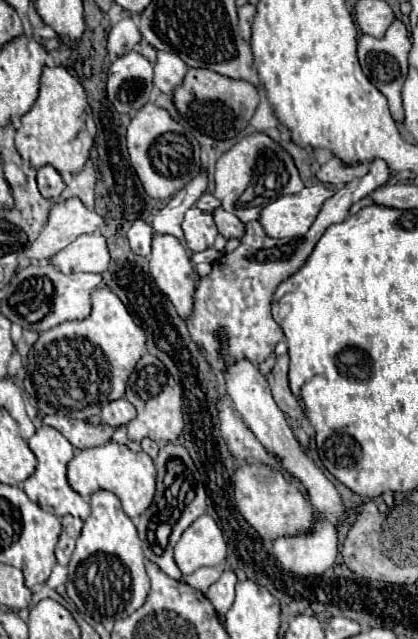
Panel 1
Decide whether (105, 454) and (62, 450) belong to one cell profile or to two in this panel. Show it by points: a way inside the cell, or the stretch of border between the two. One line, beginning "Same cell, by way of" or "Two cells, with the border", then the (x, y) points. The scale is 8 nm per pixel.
Two cells, with the border (76, 449), (72, 460), (69, 460), (67, 466), (68, 483), (70, 483), (70, 487), (76, 493), (89, 500)

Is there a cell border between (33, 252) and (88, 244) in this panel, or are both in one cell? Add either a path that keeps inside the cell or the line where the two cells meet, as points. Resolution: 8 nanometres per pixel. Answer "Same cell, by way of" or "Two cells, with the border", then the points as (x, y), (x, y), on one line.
Two cells, with the border (49, 260), (58, 251), (73, 243), (80, 235), (102, 231)

